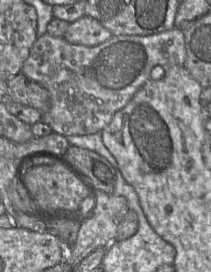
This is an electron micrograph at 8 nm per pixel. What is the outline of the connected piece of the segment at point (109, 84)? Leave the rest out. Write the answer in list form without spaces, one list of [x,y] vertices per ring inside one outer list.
[[[178,28],[153,35],[113,35],[96,46],[72,44],[63,37],[44,34],[31,47],[21,73],[50,93],[51,106],[41,122],[60,135],[89,135],[101,133],[114,114],[151,79],[155,66],[184,66],[185,61],[185,37]]]

